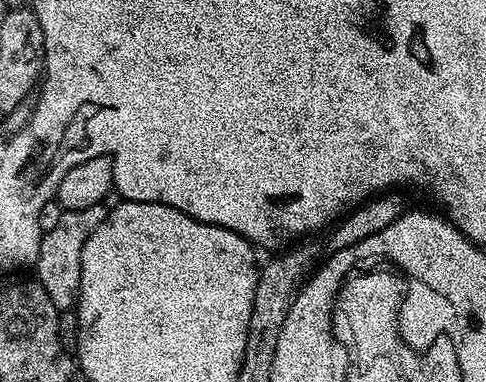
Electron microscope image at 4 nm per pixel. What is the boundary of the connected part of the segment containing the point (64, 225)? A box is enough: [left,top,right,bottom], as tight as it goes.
[35,204,107,310]

